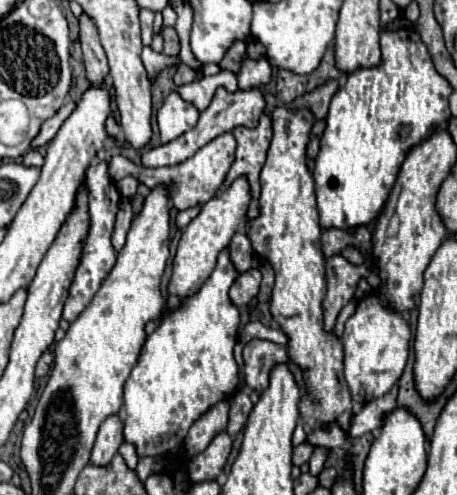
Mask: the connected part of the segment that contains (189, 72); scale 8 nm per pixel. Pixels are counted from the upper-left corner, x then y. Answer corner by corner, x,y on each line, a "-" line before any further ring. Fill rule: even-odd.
181,64
177,74
175,74
175,84
181,86
181,84
187,84
187,82
193,82
197,78
197,72
193,68
189,68
187,64

